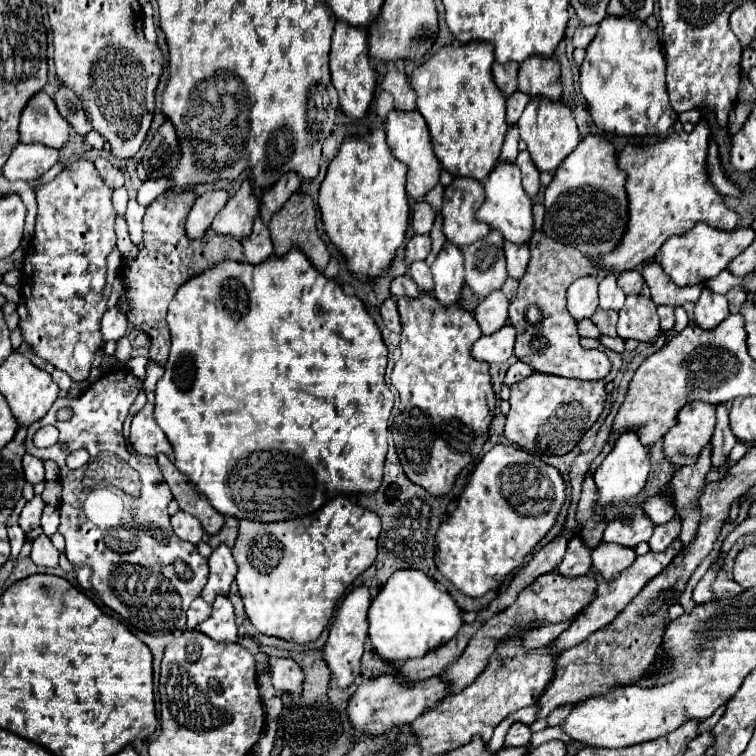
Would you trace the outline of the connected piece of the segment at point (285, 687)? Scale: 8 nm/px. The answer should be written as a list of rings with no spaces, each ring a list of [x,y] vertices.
[[[278,658],[272,662],[272,686],[278,692],[288,692],[298,696],[304,684],[302,668],[290,658]]]

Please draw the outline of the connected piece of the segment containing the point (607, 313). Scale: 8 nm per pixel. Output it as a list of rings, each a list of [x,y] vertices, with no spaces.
[[[598,308],[592,314],[592,322],[600,328],[600,332],[604,336],[616,336],[616,320],[618,320],[618,312],[616,310],[602,310],[602,308]]]

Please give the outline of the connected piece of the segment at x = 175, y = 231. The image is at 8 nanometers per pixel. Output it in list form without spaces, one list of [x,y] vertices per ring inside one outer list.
[[[164,192],[148,208],[144,216],[144,248],[140,250],[134,262],[124,262],[124,286],[126,296],[132,306],[128,312],[128,322],[138,330],[150,336],[150,360],[156,364],[166,364],[168,360],[168,324],[166,310],[176,290],[188,282],[192,276],[198,276],[206,268],[220,264],[224,260],[244,262],[242,244],[230,236],[218,236],[212,230],[208,232],[208,242],[190,240],[184,232],[186,216],[194,204],[196,196],[192,192]]]

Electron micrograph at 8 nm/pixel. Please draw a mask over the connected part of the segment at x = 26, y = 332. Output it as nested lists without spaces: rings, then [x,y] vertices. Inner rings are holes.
[[[76,160],[68,164],[52,182],[36,188],[38,198],[38,216],[36,232],[26,250],[24,268],[22,268],[22,298],[28,310],[28,320],[20,320],[22,338],[42,360],[50,362],[54,368],[66,372],[74,382],[82,382],[90,374],[94,354],[102,346],[100,320],[108,310],[104,298],[106,286],[106,258],[116,246],[114,234],[114,206],[112,206],[112,188],[108,188],[96,166],[88,160]]]

